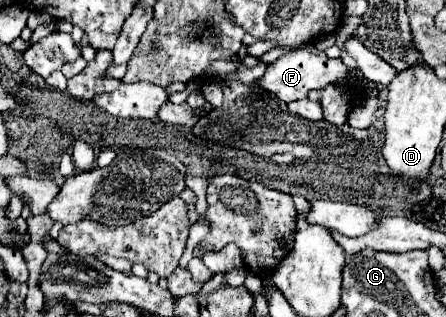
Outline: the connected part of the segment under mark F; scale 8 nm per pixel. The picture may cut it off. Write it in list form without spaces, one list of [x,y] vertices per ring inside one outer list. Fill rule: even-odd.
[[[306,45],[298,51],[278,57],[274,63],[270,63],[256,85],[266,89],[268,93],[274,93],[278,99],[290,103],[294,99],[304,99],[308,95],[308,91],[312,91],[312,89],[324,89],[328,83],[350,81],[350,79],[352,79],[352,73],[350,73],[350,69],[346,69],[342,59],[328,59],[326,53],[318,51],[312,45]]]

